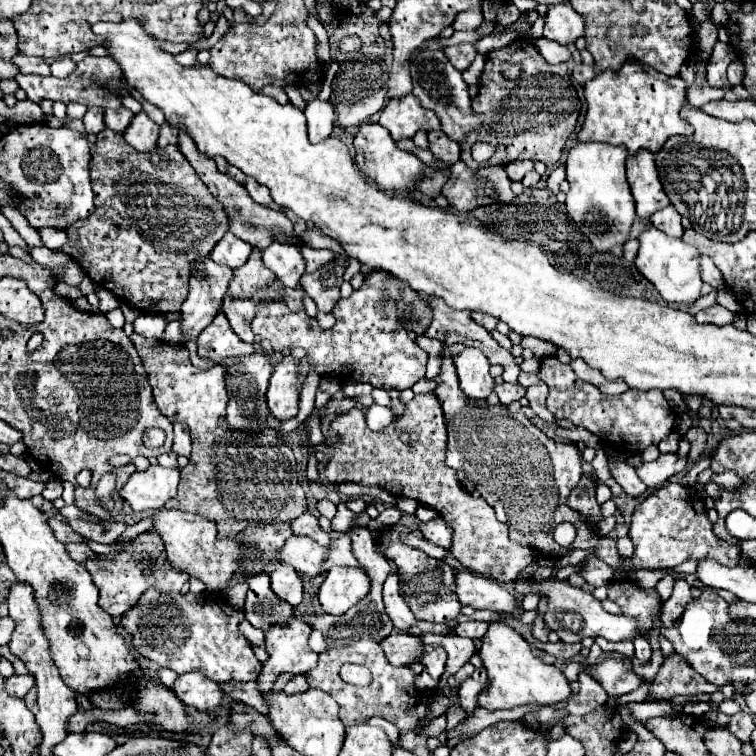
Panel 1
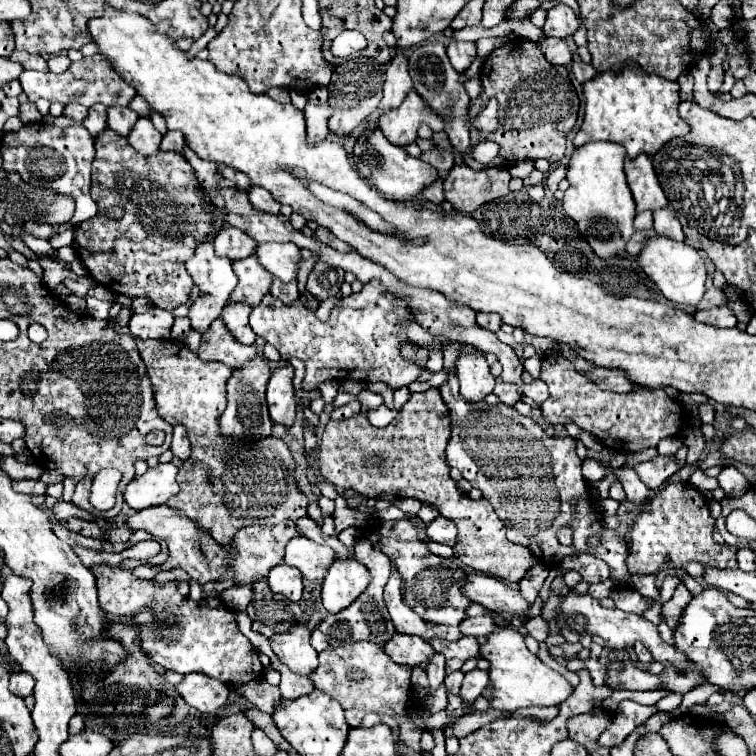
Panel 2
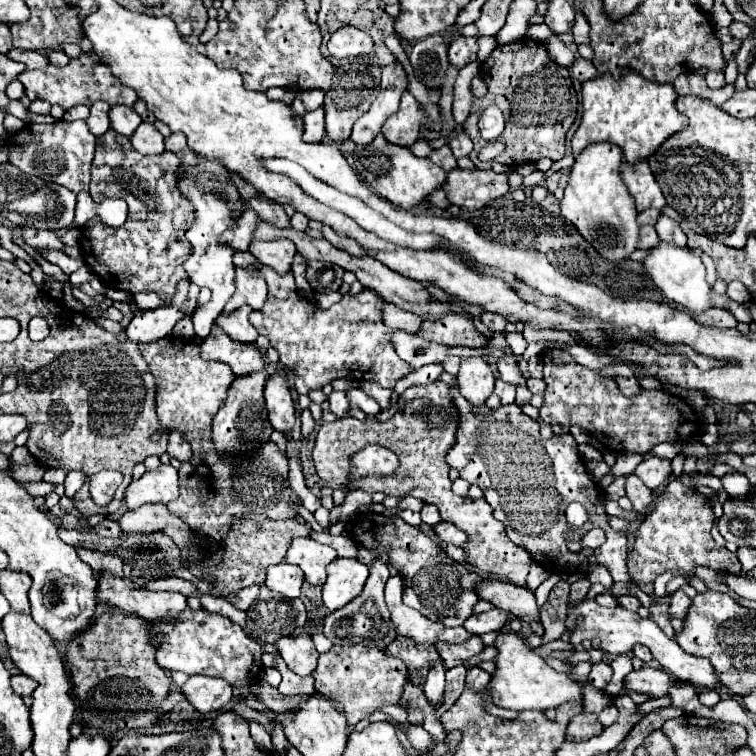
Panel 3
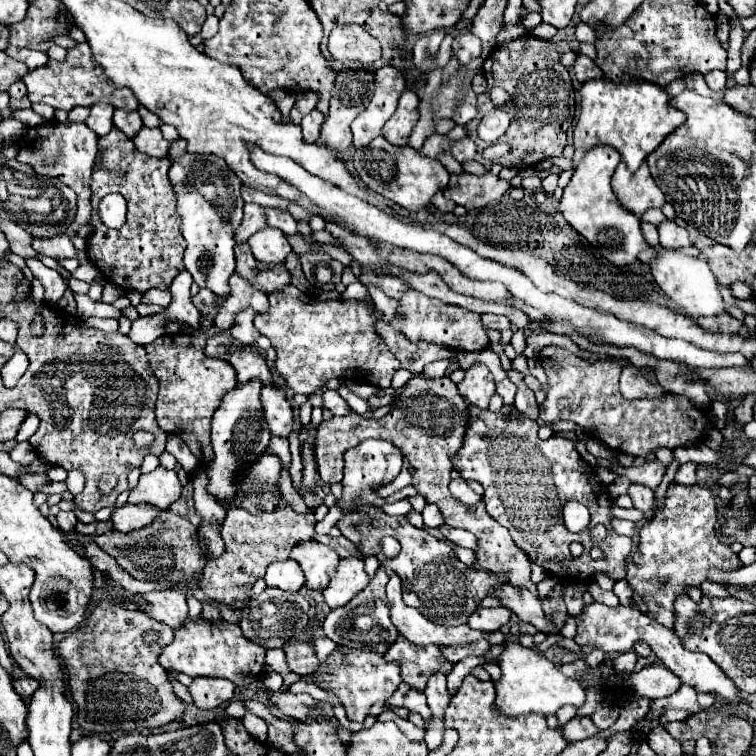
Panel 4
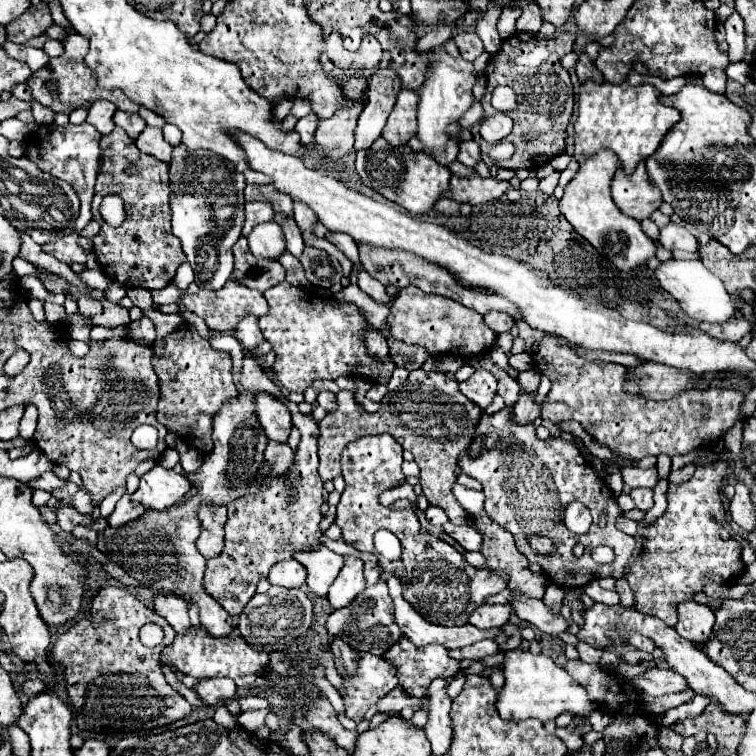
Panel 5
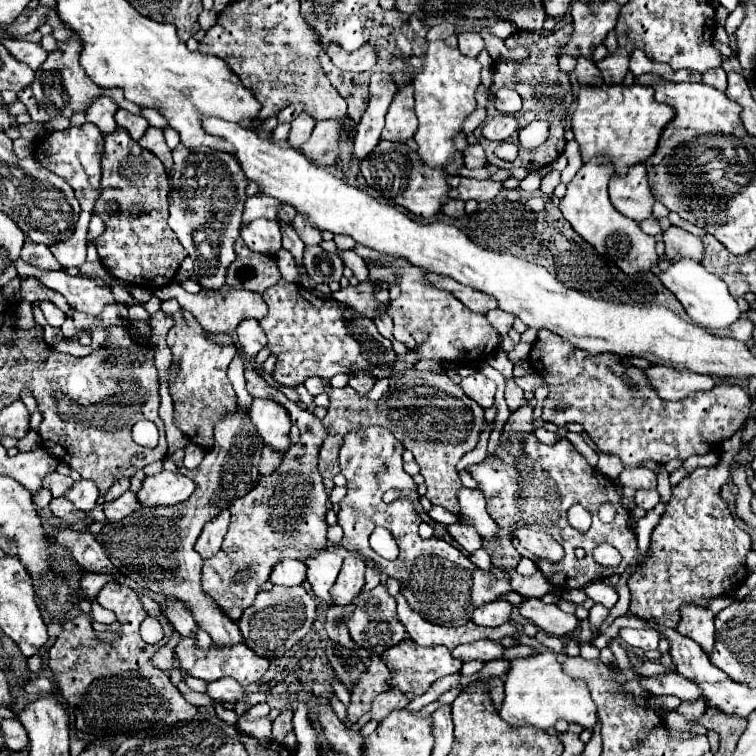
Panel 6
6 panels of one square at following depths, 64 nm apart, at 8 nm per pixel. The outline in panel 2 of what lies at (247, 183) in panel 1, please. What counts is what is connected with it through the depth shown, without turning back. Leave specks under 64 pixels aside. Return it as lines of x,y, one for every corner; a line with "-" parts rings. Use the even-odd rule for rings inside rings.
250,184
248,194
250,194
250,202
256,208
260,208
264,212
276,212
276,214
280,212
280,204
276,204
276,200
272,200
272,194
266,188
260,188
256,184

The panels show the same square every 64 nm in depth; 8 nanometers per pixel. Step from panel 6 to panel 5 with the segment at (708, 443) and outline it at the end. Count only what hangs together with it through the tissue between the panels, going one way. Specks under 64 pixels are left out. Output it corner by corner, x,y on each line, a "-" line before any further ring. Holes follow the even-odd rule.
546,334
540,350
532,356
534,368
546,374
552,382
548,396
542,402
542,420
552,424
576,420
600,444
614,452
640,460
646,454
688,454
710,446
738,420
744,394
734,388
688,390
666,402
654,402
644,396
630,396
624,388
626,368
620,364
596,364
580,358
572,348
558,344
558,338

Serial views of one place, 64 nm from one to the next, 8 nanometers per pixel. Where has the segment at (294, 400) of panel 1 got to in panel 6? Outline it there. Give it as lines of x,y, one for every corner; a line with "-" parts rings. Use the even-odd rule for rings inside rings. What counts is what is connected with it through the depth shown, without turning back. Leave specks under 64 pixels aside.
254,400
248,414
264,444
268,444
274,450
290,448
288,434
292,422
284,406
276,404
274,400

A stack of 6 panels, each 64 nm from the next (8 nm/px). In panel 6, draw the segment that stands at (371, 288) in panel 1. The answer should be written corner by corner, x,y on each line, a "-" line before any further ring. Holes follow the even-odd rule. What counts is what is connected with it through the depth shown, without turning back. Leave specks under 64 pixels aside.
284,278
268,288
262,296
270,310
266,318
260,320
260,326
268,336
268,346
272,354
276,356
276,368
272,376
278,384
296,388
298,384
304,384
304,380
310,376
320,376
328,380
336,374
354,374
358,370
370,370
372,376
380,380
380,368
372,368
368,364
368,360
360,352
358,340
346,328
346,304
318,298
304,286
286,282

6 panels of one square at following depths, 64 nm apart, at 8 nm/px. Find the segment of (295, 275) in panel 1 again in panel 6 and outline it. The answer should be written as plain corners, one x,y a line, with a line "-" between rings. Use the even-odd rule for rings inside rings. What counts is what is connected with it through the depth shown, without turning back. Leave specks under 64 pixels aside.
254,220
248,226
242,226
240,236
248,244
252,252
260,254
276,254
282,248
282,236
280,236
280,226
276,220

